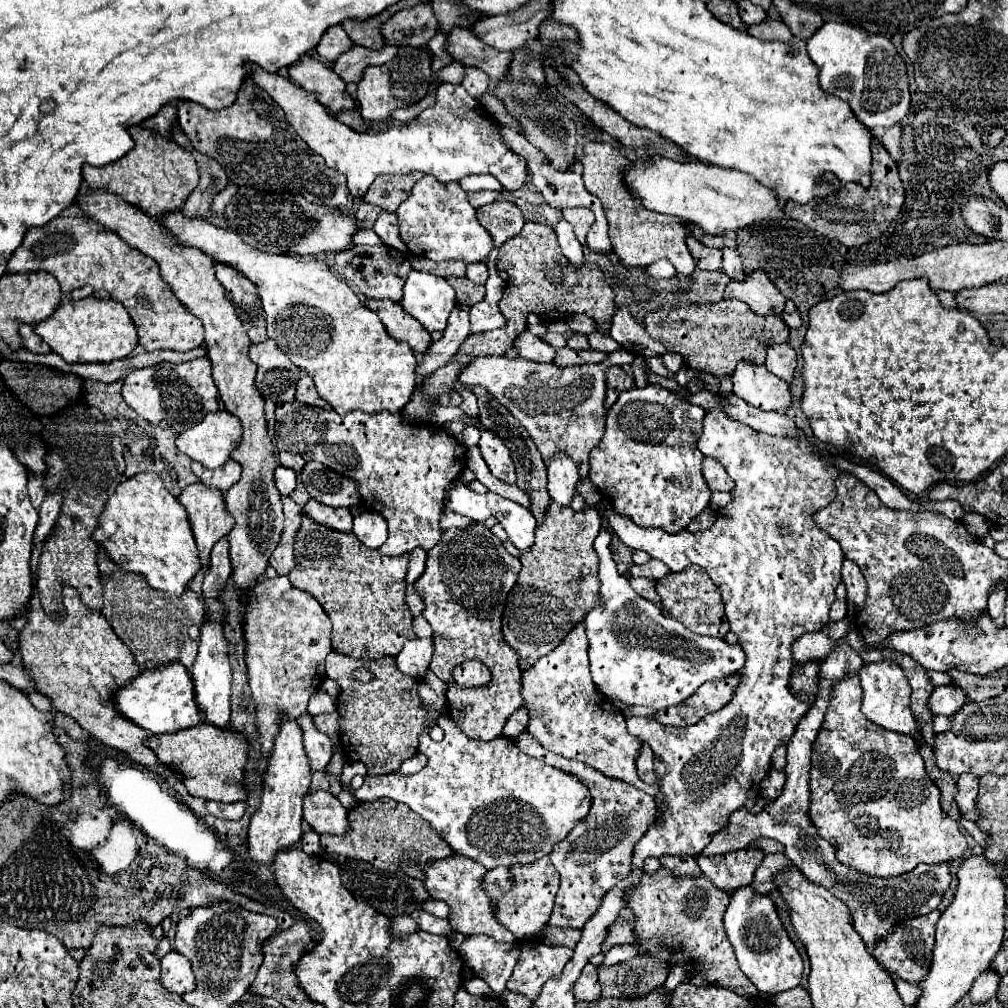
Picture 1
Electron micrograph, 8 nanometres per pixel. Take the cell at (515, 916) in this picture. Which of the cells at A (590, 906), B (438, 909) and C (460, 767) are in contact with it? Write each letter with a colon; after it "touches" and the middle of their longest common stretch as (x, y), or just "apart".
A: touches (558, 885)
B: apart
C: touches (529, 863)

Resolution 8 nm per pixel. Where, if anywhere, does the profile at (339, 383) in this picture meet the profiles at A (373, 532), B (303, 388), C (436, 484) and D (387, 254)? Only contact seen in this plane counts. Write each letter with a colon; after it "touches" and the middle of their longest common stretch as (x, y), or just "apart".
A: apart
B: touches (316, 390)
C: touches (365, 412)
D: touches (343, 279)

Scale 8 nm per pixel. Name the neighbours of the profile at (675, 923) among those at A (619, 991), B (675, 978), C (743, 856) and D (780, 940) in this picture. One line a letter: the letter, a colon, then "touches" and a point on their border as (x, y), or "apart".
A: touches (654, 958)
B: touches (682, 968)
C: touches (714, 883)
D: touches (733, 948)

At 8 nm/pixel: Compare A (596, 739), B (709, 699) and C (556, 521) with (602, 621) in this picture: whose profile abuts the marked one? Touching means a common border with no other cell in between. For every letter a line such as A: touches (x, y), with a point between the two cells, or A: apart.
A: touches (588, 664)
B: touches (696, 691)
C: touches (597, 574)

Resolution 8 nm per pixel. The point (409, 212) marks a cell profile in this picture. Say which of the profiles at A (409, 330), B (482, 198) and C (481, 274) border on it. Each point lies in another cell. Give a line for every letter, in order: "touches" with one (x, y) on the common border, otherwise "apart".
A: apart
B: touches (469, 202)
C: touches (475, 262)

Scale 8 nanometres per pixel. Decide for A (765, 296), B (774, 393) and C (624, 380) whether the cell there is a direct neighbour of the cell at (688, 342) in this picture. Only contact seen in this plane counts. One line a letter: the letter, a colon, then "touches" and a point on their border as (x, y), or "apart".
A: touches (751, 308)
B: touches (746, 362)
C: apart

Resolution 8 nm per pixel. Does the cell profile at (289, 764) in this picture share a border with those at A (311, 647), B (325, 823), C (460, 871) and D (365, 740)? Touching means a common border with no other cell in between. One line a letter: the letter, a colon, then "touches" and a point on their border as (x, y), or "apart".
A: touches (274, 736)
B: touches (301, 805)
C: apart
D: apart

